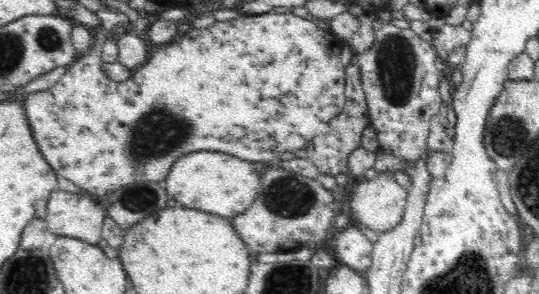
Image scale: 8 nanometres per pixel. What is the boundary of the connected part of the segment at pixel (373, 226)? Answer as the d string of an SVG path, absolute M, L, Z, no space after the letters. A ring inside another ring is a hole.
M392 172L380 173L372 180L357 179L350 187L353 193L348 197L345 209L351 210L360 226L379 233L392 230L403 220L407 190L398 185Z

